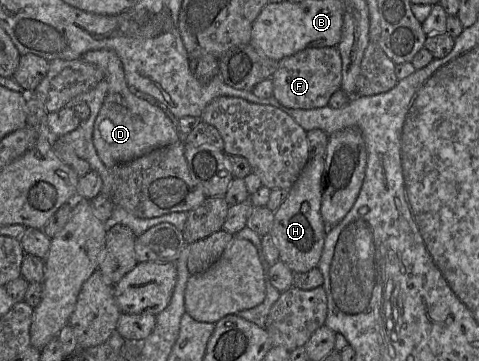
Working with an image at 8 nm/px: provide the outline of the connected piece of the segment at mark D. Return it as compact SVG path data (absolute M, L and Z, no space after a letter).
M106 49L89 51L81 60L101 69L108 83L108 91L93 130L93 144L108 169L182 140L179 130L161 109L131 92L122 62L115 52Z

